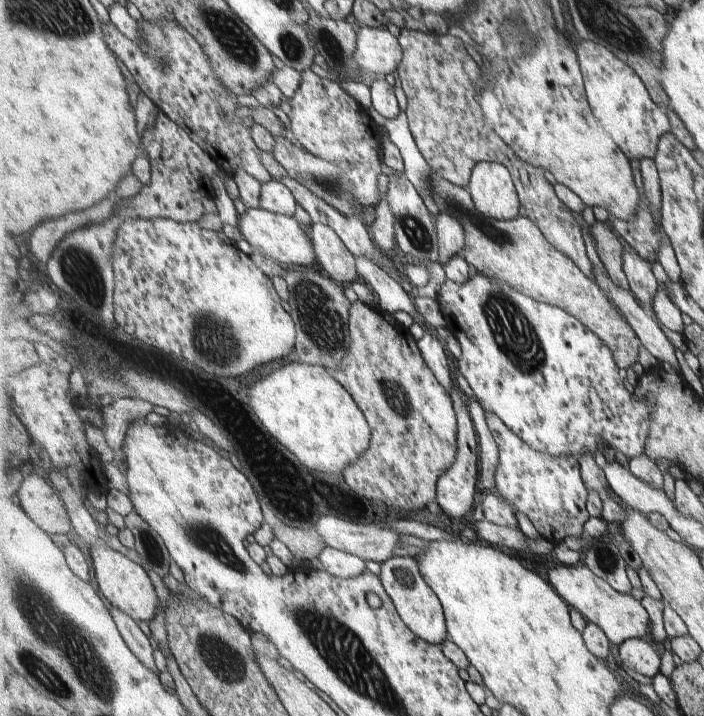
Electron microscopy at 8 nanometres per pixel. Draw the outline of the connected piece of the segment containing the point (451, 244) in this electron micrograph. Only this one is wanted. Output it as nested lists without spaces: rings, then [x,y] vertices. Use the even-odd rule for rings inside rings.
[[[440,212],[436,219],[436,227],[439,236],[439,246],[441,246],[441,254],[439,254],[439,262],[444,266],[449,262],[449,258],[457,256],[463,252],[465,246],[465,228],[461,226],[461,220],[453,218],[451,214]]]

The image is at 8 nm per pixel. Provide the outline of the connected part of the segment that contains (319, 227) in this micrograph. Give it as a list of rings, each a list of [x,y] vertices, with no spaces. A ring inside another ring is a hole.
[[[314,223],[311,236],[320,268],[337,282],[344,285],[359,280],[356,258],[349,250],[349,245],[341,236],[326,224]]]

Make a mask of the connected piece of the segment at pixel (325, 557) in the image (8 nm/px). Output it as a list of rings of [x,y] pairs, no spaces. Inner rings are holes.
[[[333,547],[325,548],[318,560],[325,571],[339,578],[357,578],[367,571],[362,558]]]

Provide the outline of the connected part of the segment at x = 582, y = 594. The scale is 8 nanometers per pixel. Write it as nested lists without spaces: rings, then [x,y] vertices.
[[[587,565],[559,566],[548,570],[548,580],[556,591],[575,608],[588,622],[603,628],[612,644],[620,645],[626,640],[651,634],[651,616],[642,600],[635,600],[631,594],[621,594],[607,580],[596,575]]]

